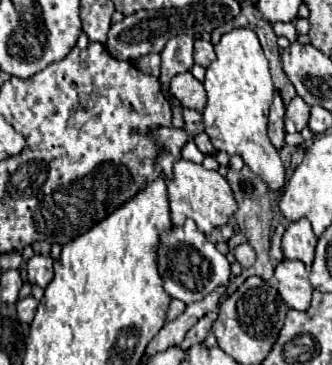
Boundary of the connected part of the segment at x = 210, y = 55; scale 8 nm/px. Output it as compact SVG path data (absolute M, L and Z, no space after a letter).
M196 40L194 42L194 62L196 64L208 68L214 58L216 56L214 56L214 48L212 48L210 42L206 42L206 40Z

